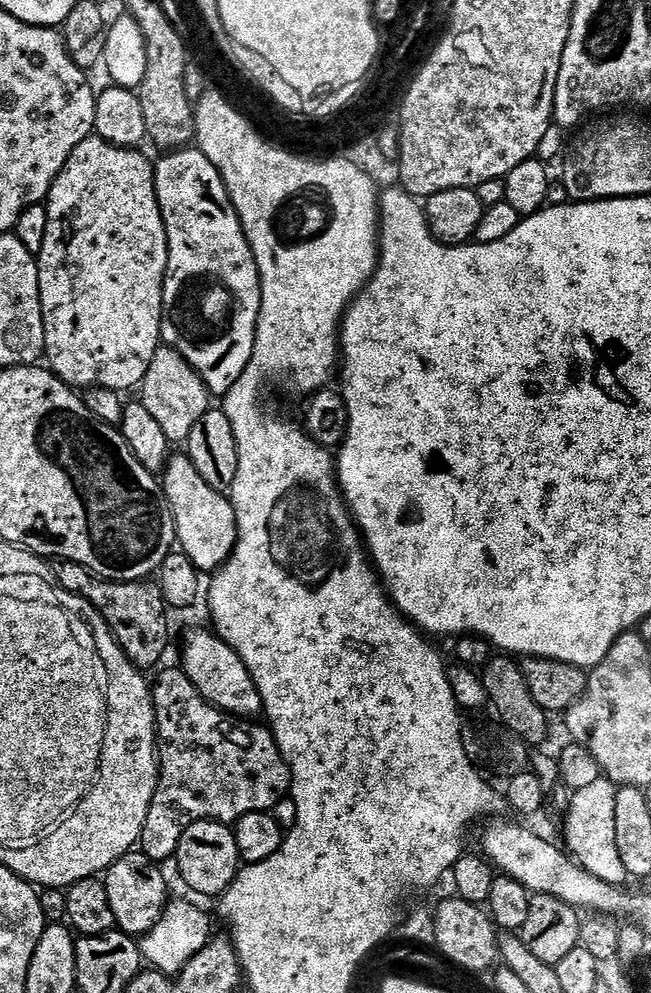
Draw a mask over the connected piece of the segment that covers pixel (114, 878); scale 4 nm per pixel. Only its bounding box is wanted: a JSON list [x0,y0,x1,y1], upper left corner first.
[103,850,170,938]

